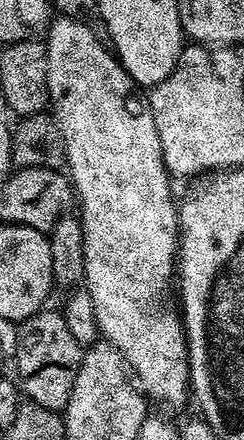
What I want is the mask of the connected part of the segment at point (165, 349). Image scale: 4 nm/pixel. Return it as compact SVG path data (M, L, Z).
M74 16L55 17L44 41L49 105L62 137L64 166L76 195L76 206L78 202L82 209L84 289L88 296L92 296L99 335L113 344L116 352L125 358L138 389L151 403L167 402L170 406L178 406L188 398L190 385L186 331L179 311L162 303L170 290L170 277L173 274L175 277L176 259L180 254L178 206L170 191L172 175L164 164L160 136L156 136L156 120L152 120L149 101L138 95L139 87L108 49L107 43L103 39L102 43L82 22L85 21Z

